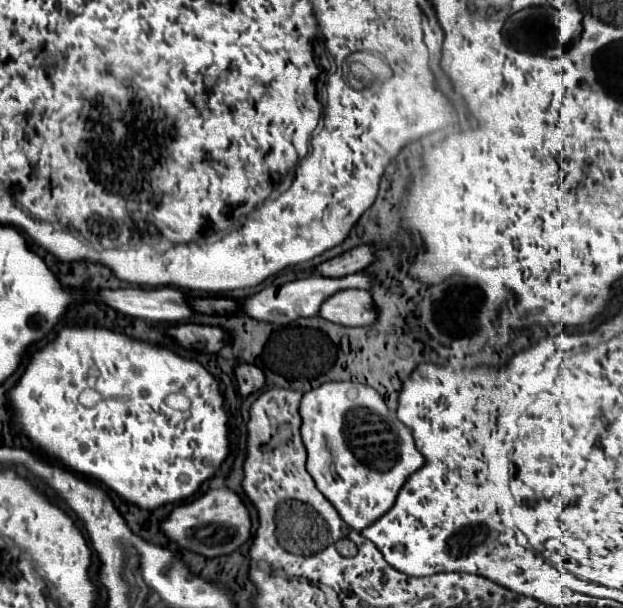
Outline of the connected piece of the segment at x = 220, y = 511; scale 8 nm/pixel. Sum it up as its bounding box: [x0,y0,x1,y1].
[160,488,250,558]

